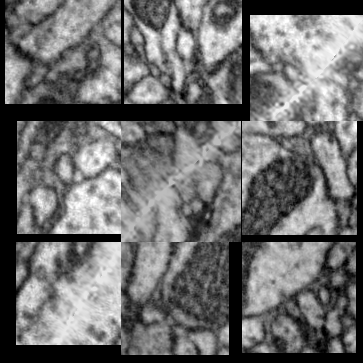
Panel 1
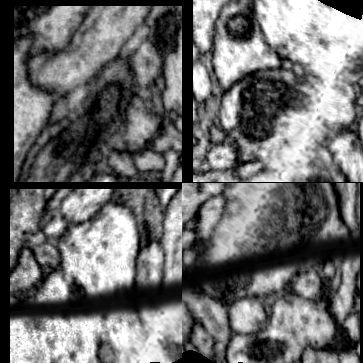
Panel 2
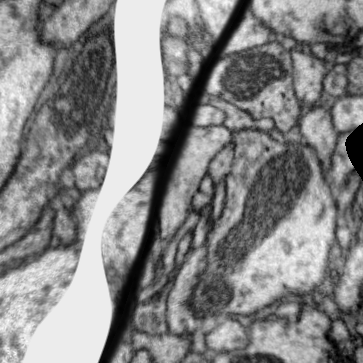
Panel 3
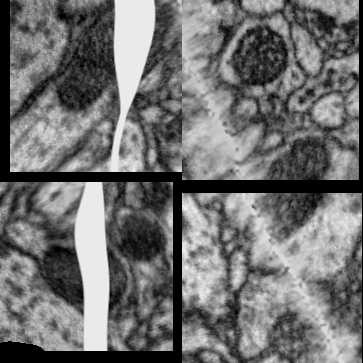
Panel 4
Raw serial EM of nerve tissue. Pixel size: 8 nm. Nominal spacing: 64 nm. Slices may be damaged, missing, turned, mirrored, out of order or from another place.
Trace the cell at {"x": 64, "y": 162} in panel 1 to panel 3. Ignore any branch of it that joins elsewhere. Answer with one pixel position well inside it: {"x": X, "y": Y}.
{"x": 70, "y": 196}

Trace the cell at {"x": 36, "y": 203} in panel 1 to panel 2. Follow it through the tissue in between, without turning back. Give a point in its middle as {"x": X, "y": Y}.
{"x": 47, "y": 255}

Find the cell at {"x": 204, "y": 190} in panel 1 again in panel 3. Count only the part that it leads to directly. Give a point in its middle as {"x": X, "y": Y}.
{"x": 220, "y": 169}

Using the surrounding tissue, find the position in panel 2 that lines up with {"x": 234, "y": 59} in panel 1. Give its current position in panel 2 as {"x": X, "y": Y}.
{"x": 246, "y": 94}

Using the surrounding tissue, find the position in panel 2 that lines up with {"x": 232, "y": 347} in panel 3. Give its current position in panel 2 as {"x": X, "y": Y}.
{"x": 254, "y": 330}

